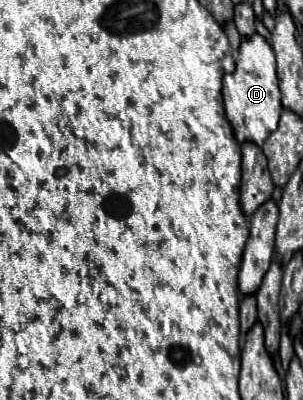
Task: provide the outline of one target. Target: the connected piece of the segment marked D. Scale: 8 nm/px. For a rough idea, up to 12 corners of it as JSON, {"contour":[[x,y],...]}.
{"contour":[[265,37],[241,39],[223,77],[239,143],[263,145],[283,105]]}

